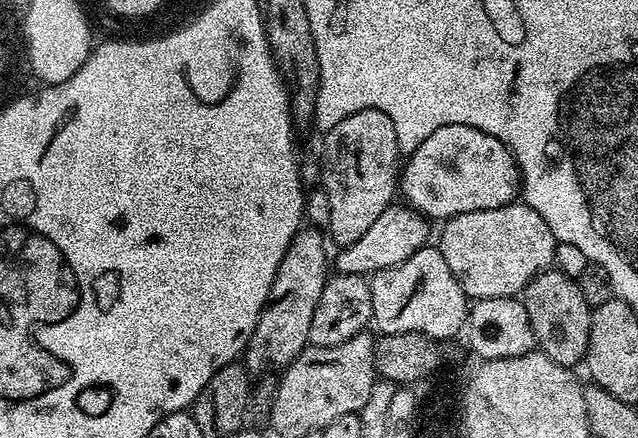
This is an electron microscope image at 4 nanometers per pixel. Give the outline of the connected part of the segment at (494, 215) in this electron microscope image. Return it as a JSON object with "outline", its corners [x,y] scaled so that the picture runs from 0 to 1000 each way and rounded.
{"outline":[[[804,461],[792,475],[743,479],[694,505],[687,564],[699,607],[718,635],[727,674],[741,687],[813,678],[840,623],[867,600],[875,555],[862,516],[835,475]]]}

